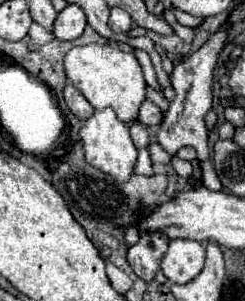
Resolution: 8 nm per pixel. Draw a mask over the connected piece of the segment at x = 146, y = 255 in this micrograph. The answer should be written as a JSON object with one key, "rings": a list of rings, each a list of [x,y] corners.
{"rings":[[[162,232],[140,236],[138,244],[128,250],[128,264],[134,274],[146,282],[154,280],[154,274],[160,266],[160,260],[168,248],[168,238]]]}

